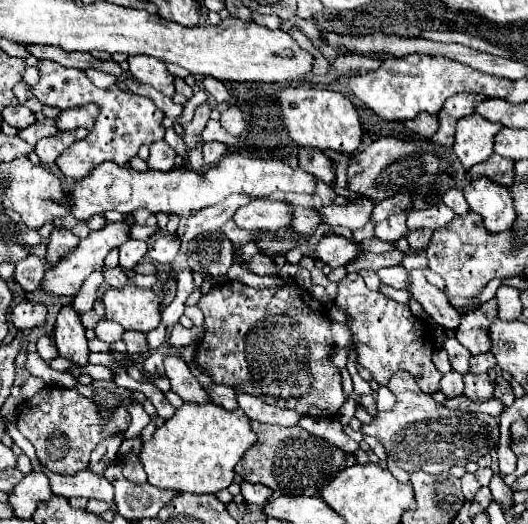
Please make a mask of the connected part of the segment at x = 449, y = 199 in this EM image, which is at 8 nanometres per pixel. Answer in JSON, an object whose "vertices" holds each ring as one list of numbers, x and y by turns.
{"vertices":[[451,188,451,190,445,192,443,204,449,206,457,216,463,216,463,214,469,212,469,206,467,206,467,202,465,202,465,198,463,198,463,192,457,190,457,188]]}

